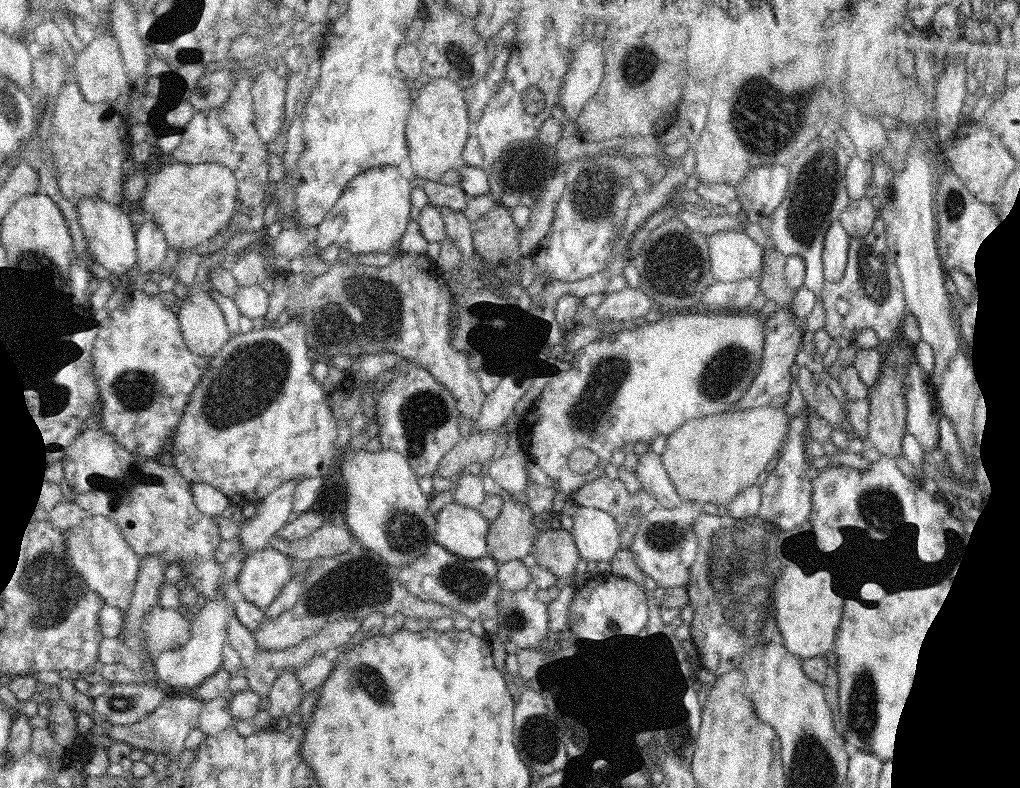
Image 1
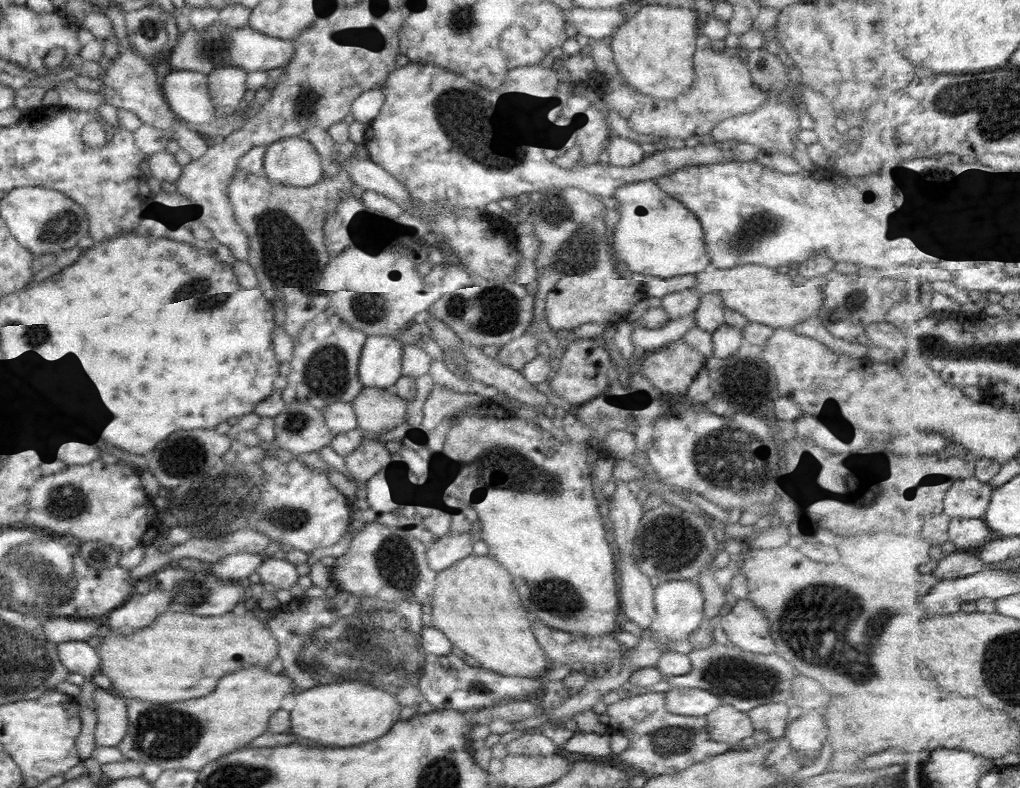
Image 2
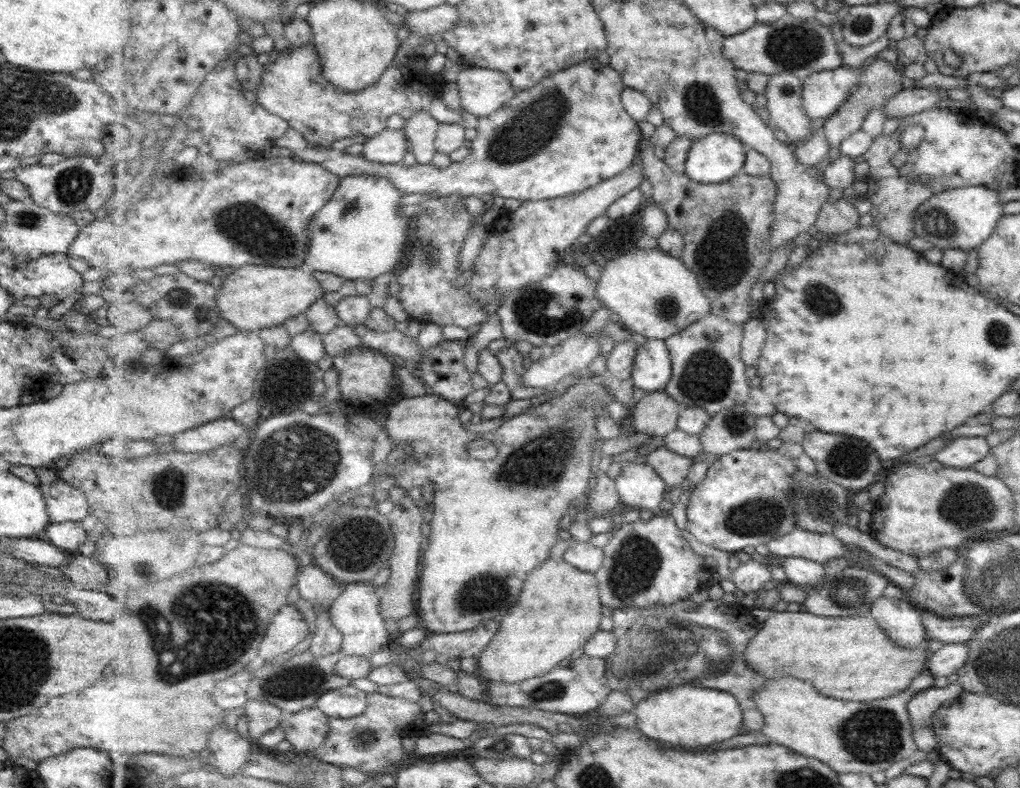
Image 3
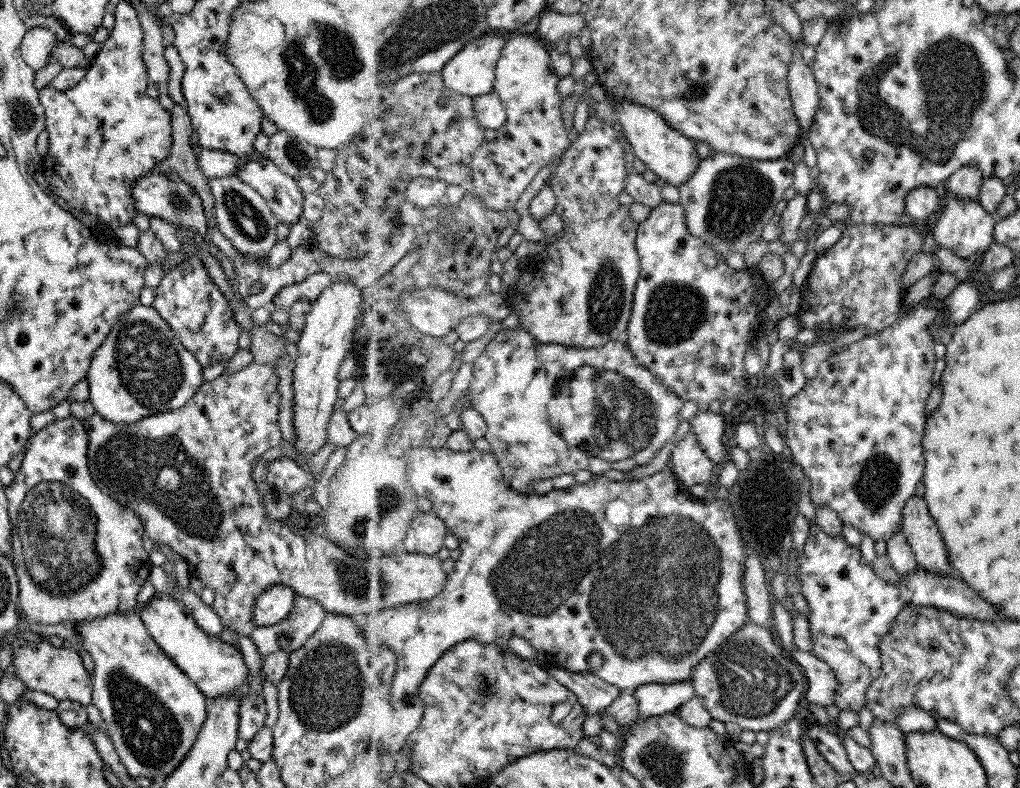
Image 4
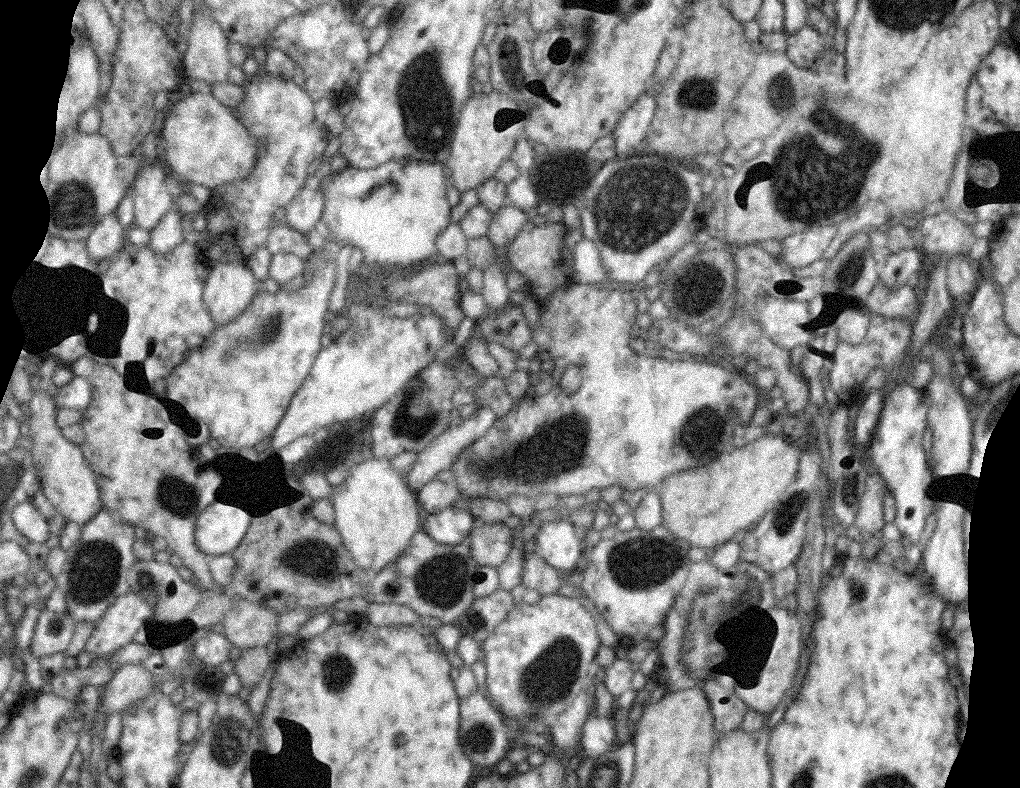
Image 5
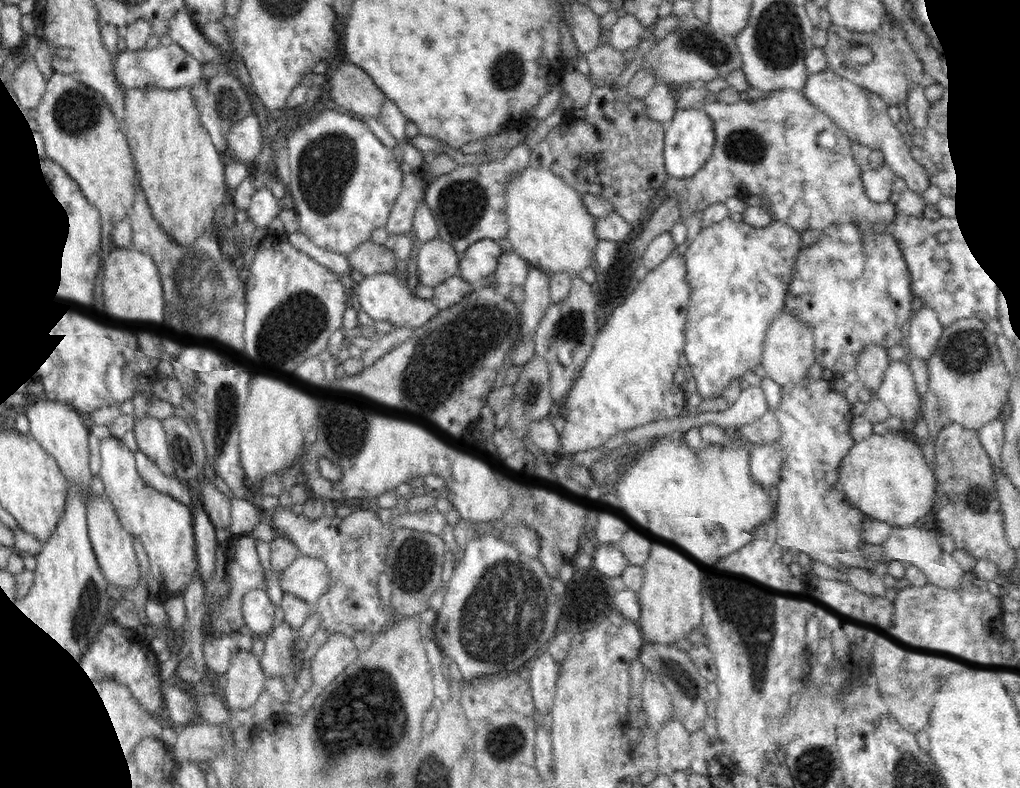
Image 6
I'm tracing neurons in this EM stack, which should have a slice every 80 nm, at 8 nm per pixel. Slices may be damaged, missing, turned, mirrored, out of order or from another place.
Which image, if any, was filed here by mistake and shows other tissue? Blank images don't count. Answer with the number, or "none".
4

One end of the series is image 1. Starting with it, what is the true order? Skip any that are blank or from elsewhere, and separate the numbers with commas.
1, 2, 3, 5, 6

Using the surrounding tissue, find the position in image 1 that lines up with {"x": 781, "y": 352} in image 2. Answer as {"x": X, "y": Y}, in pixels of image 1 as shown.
{"x": 495, "y": 132}

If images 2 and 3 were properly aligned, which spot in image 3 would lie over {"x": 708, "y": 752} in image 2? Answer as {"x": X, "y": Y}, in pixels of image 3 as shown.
{"x": 323, "y": 753}

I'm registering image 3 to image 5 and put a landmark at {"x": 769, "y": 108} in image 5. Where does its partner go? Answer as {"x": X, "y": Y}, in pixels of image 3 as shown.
{"x": 161, "y": 562}

